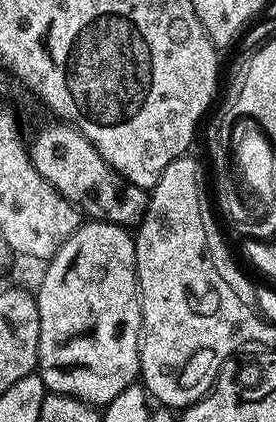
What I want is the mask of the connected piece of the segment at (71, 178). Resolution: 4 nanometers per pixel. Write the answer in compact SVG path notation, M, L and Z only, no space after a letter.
M49 120L28 142L30 162L87 219L114 222L127 228L137 227L148 208L149 193L143 187L132 184L123 174L118 174L100 156L93 144L69 122Z

